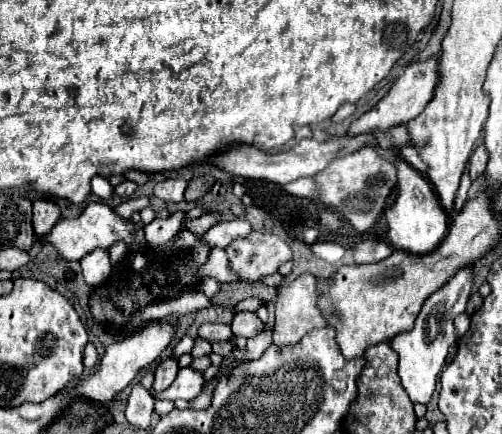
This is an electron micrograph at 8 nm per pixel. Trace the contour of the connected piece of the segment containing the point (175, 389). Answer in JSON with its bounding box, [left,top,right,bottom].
[156,367,206,401]

